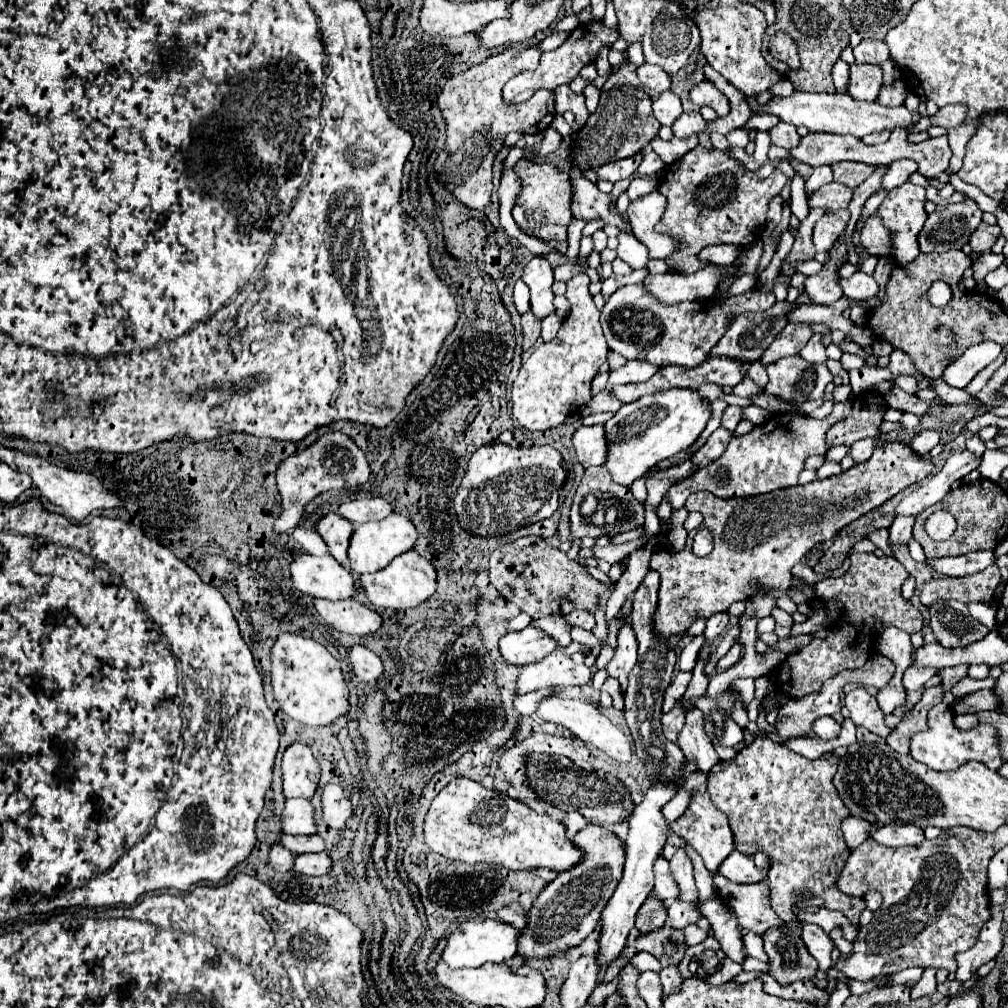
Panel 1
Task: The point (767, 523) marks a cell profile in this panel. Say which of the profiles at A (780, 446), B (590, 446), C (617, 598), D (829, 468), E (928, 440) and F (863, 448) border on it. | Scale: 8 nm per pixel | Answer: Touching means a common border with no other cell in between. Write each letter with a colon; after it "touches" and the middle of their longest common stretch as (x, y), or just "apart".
A: touches (736, 497)
B: apart
C: touches (650, 559)
D: touches (830, 476)
E: touches (914, 450)
F: touches (869, 457)

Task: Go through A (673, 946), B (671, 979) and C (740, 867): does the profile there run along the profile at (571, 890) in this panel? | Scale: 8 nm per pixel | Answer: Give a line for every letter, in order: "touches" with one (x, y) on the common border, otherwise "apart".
A: apart
B: apart
C: apart

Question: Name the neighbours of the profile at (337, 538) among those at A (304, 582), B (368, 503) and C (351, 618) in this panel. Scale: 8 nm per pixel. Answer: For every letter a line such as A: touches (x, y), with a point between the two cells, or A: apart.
A: touches (337, 559)
B: touches (344, 517)
C: apart

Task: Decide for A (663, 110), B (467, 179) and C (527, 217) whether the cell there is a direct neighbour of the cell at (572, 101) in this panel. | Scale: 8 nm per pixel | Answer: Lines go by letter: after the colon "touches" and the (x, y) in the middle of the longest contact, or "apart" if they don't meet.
A: apart
B: touches (554, 103)
C: apart

